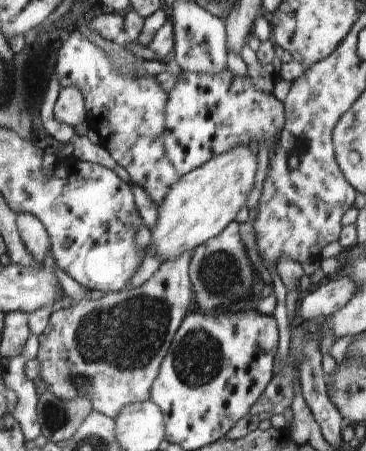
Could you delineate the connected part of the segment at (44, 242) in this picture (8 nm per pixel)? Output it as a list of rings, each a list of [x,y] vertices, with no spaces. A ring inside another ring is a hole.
[[[29,212],[16,213],[19,235],[31,255],[43,265],[45,253],[50,249],[50,237],[42,221]]]

